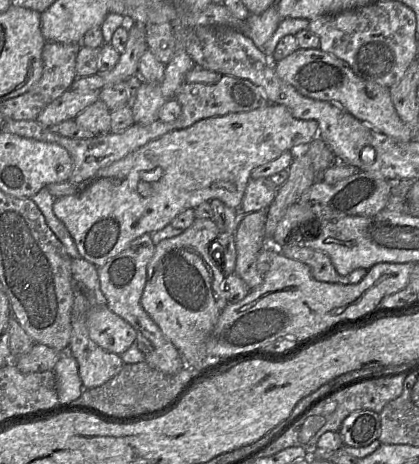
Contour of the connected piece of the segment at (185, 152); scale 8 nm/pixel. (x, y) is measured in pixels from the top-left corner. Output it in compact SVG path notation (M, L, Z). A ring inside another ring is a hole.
M274 103L249 112L205 118L187 128L170 131L121 160L101 168L87 182L78 185L77 193L58 197L53 211L71 234L80 257L99 268L111 257L125 250L134 239L163 229L178 214L190 208L195 209L205 201L219 199L227 206L239 210L251 179L250 174L256 167L287 151L297 153L318 133L319 125L315 120L295 118L284 105ZM156 168L163 170L163 175L158 180L154 180L157 177L154 174Z

